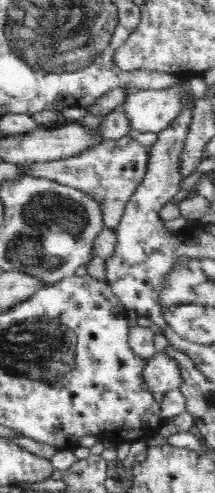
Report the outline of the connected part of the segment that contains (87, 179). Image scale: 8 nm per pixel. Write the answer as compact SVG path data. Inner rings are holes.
M126 135L120 140L105 140L100 144L94 144L88 150L65 159L29 164L27 174L38 178L47 178L95 196L97 200L103 202L105 226L116 230L127 200L130 200L138 185L144 180L149 158L149 147L140 145L136 139Z

